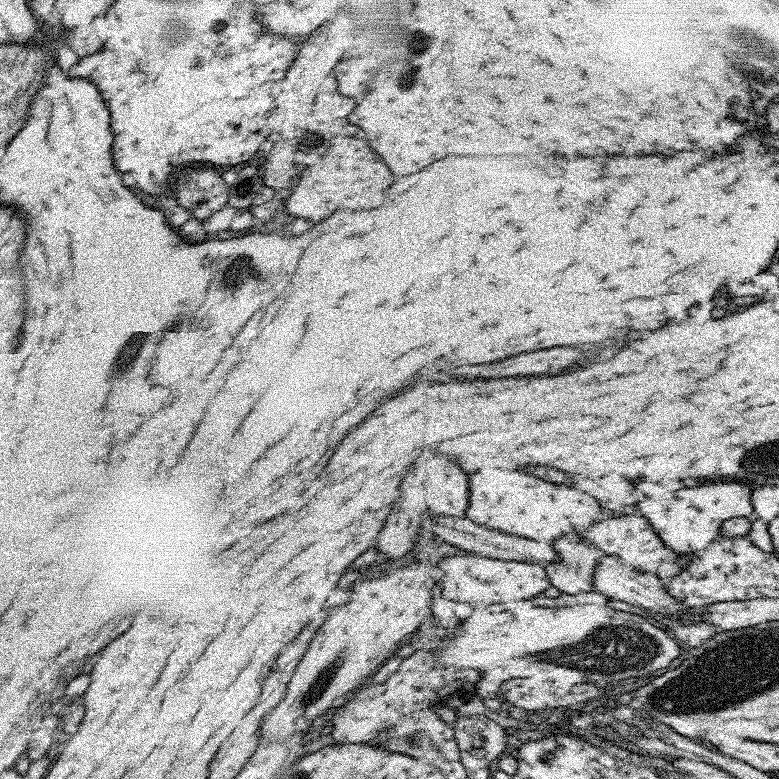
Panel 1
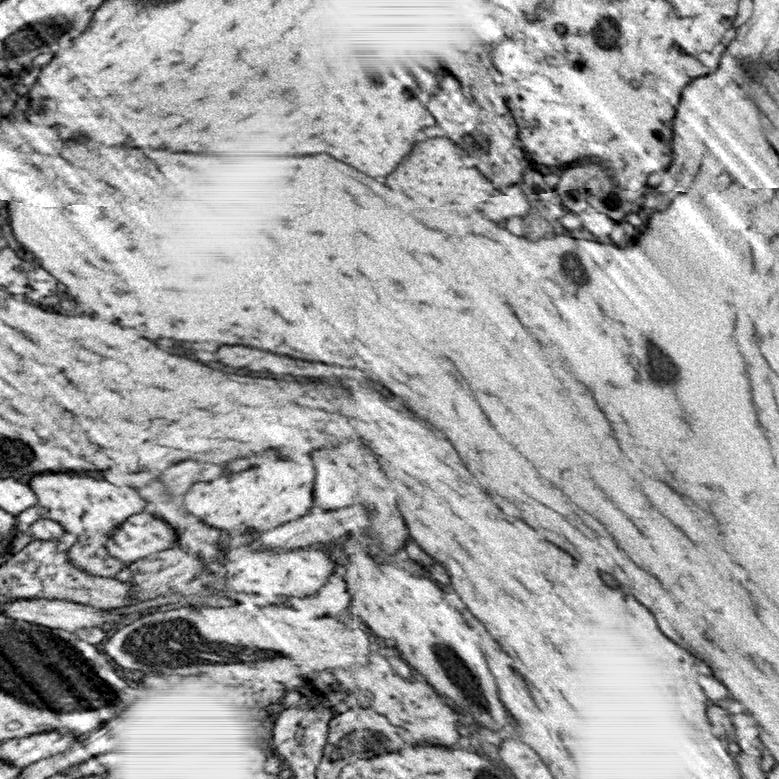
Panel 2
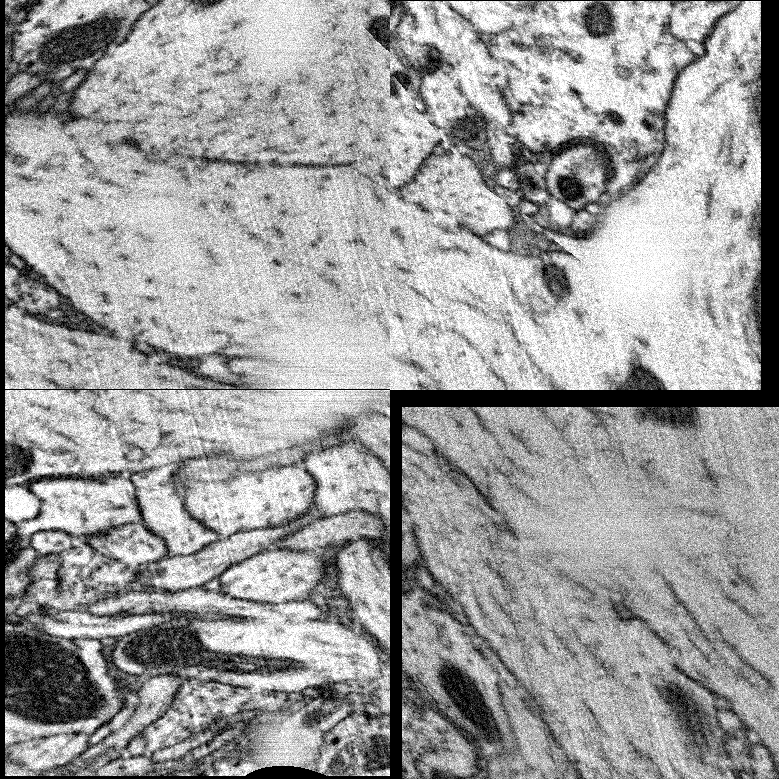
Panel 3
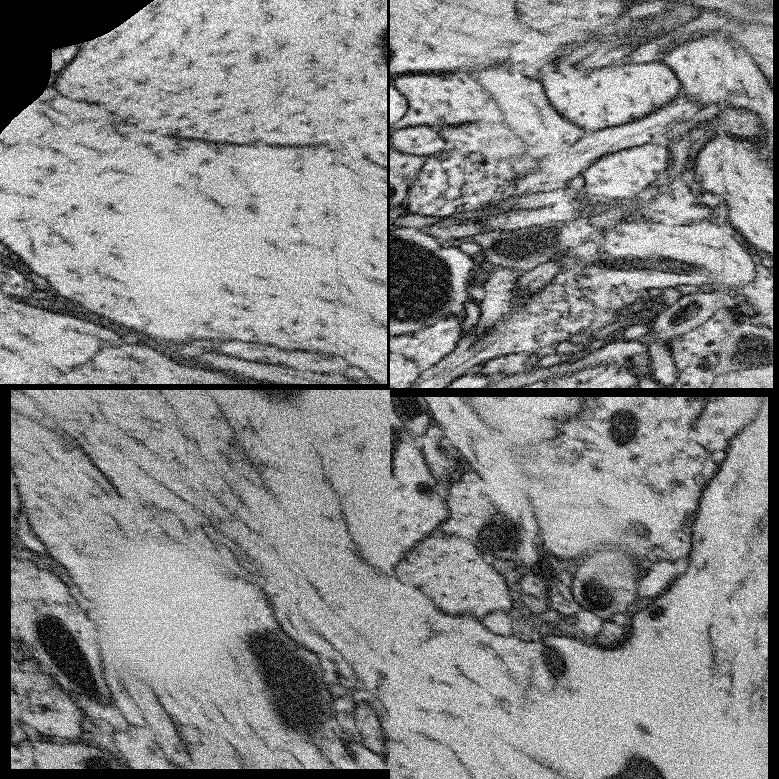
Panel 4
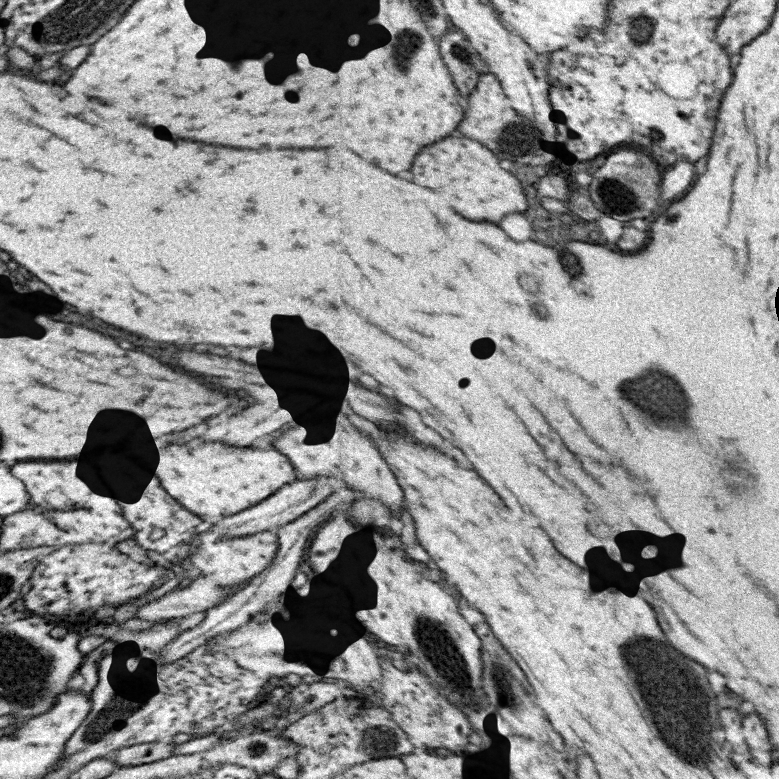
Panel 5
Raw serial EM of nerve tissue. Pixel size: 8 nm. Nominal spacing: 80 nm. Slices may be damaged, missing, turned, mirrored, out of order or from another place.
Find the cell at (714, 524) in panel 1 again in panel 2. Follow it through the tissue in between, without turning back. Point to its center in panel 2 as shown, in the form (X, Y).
(89, 510)

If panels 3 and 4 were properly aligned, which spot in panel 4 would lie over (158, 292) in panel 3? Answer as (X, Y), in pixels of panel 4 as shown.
(137, 274)

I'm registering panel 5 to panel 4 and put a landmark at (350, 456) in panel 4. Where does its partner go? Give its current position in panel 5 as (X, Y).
(729, 467)

